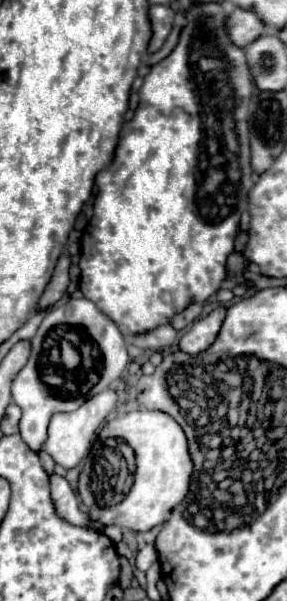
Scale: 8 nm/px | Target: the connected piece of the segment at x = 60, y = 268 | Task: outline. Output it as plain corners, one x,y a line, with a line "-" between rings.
61,255
59,261
57,261
57,267
53,271
53,277
49,281
49,285
45,287
41,299
39,299
39,309
47,309
51,307
53,303
57,303
65,291
67,291
67,285
69,285
69,257
67,255

